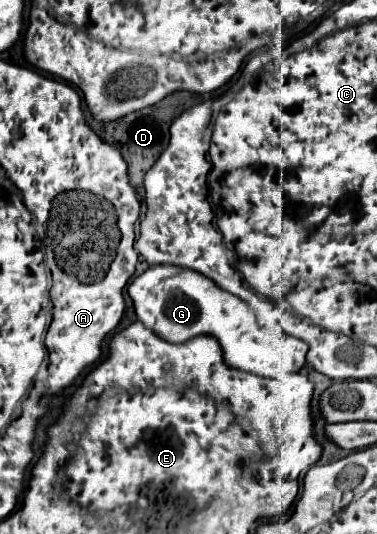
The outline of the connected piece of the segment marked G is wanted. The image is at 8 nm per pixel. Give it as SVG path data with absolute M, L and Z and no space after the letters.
M171 265L149 267L143 275L135 277L127 293L133 299L137 319L167 343L185 343L199 335L213 335L221 345L223 361L231 369L267 379L283 379L295 371L303 375L301 367L305 367L307 345L287 335L283 329L283 333L277 333L277 328L281 328L277 315L271 315L271 323L265 327L259 325L264 330L261 331L255 323L255 315L241 299L219 289L211 279L199 273Z

